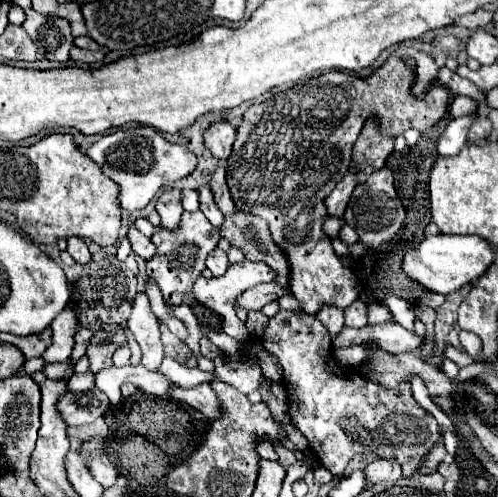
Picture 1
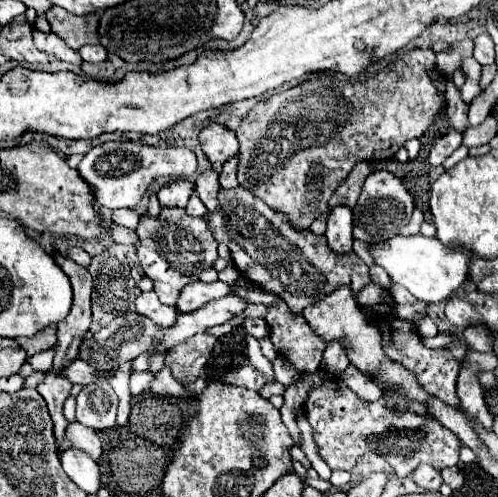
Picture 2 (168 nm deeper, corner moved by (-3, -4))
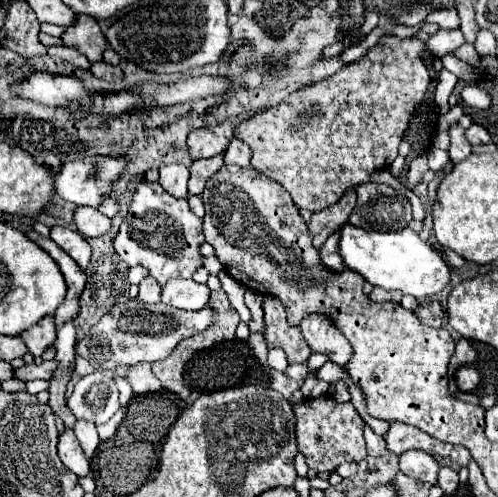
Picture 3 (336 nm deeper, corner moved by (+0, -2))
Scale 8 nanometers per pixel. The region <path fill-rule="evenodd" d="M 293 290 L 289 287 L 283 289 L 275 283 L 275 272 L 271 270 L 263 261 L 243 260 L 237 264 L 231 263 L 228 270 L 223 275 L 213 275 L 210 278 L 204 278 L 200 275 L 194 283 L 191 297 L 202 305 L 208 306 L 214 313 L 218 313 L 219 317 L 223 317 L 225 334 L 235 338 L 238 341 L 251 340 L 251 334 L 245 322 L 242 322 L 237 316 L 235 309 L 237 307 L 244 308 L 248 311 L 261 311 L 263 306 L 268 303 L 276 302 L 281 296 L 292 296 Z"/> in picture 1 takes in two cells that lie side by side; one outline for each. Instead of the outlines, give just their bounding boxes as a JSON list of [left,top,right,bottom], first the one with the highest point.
[[191,259,275,343],[235,282,293,311]]

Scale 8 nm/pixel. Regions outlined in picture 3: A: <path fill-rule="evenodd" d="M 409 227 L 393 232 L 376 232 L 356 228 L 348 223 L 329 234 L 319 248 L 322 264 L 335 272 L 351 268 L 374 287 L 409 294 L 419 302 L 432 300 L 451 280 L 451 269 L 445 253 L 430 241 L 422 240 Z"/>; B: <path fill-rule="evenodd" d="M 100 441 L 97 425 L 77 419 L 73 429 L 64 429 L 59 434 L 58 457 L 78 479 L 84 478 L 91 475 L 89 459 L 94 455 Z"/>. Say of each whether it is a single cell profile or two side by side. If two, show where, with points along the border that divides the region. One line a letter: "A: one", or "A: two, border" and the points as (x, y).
A: two, border (340, 229), (338, 247), (345, 266)
B: two, border (73, 429), (75, 438), (88, 459)

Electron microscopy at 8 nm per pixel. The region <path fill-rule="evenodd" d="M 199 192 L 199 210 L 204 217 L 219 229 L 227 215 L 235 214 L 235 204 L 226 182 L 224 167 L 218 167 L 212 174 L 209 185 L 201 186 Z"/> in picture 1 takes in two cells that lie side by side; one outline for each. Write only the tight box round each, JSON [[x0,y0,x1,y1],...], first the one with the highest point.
[[210,167,235,216],[198,185,223,229]]

